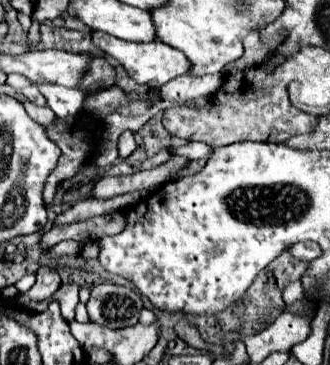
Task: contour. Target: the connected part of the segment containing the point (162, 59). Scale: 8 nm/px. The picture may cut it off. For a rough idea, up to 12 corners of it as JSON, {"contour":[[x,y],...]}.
{"contour":[[91,33],[135,83],[161,87],[189,73],[181,51],[157,41],[131,43]]}

